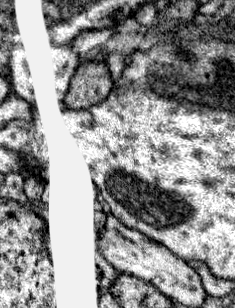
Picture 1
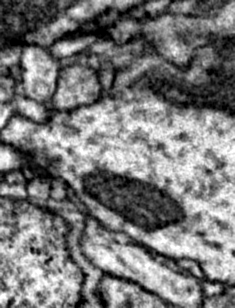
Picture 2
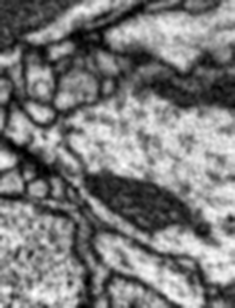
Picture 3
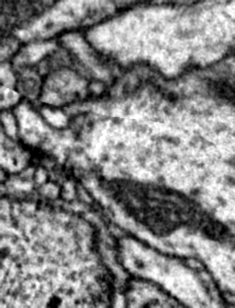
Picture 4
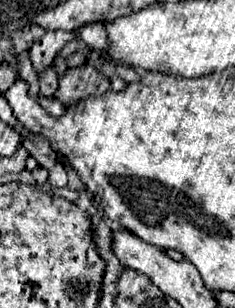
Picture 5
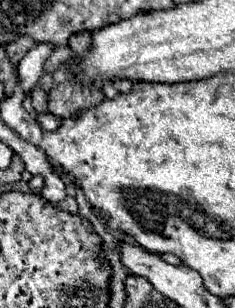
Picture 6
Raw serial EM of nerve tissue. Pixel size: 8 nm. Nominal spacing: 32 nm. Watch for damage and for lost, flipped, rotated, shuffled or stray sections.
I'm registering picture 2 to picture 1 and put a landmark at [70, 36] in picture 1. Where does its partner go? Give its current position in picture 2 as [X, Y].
[54, 37]

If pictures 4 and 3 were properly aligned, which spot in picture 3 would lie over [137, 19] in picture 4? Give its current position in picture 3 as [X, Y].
[149, 21]

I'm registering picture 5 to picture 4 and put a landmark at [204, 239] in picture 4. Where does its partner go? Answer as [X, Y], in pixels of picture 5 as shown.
[192, 233]

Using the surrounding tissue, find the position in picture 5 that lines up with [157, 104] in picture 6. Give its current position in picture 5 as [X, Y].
[164, 98]

